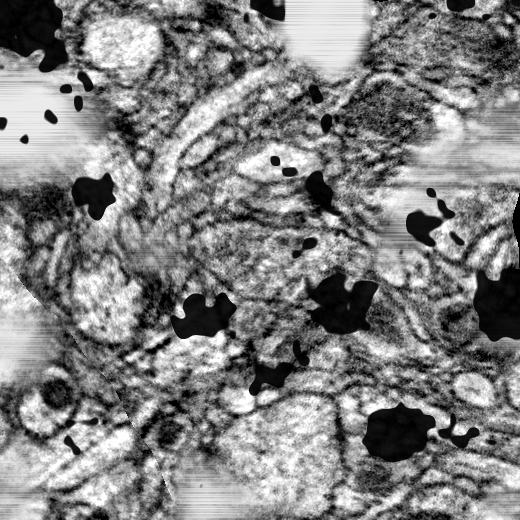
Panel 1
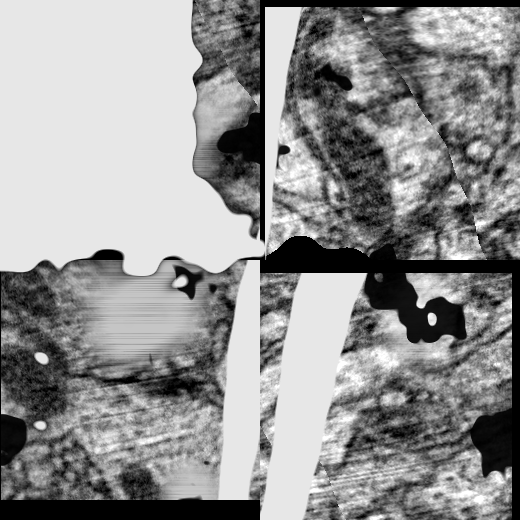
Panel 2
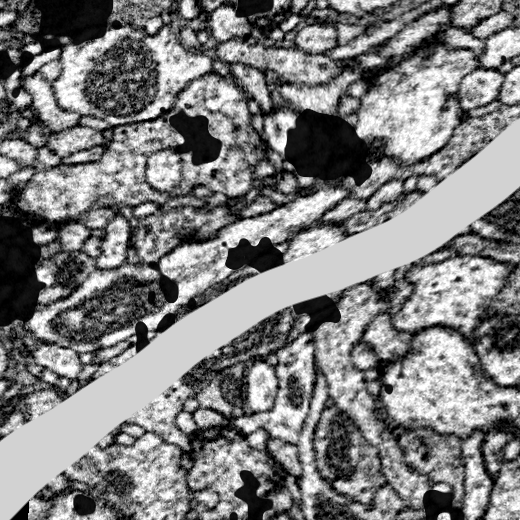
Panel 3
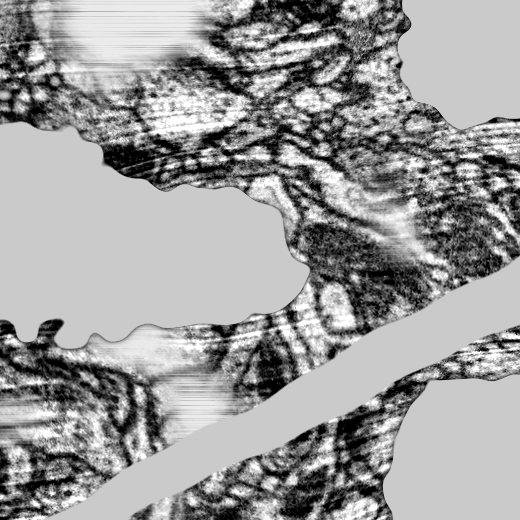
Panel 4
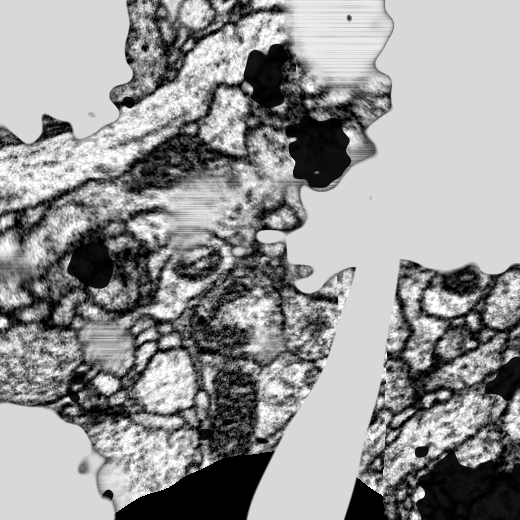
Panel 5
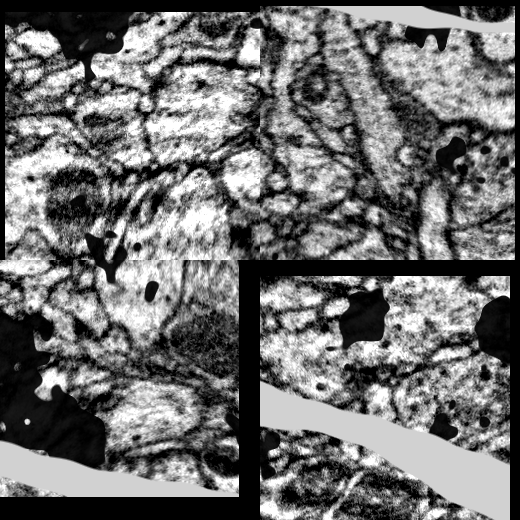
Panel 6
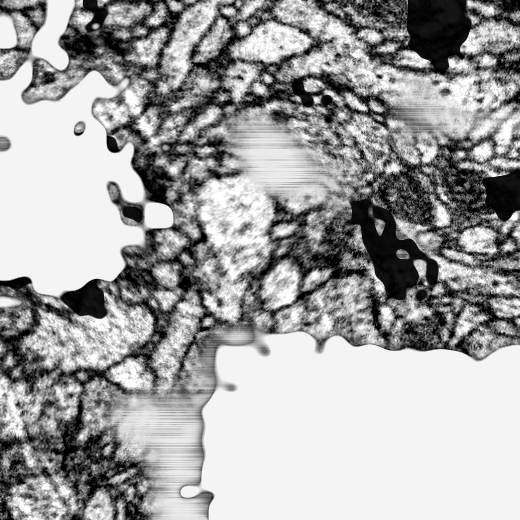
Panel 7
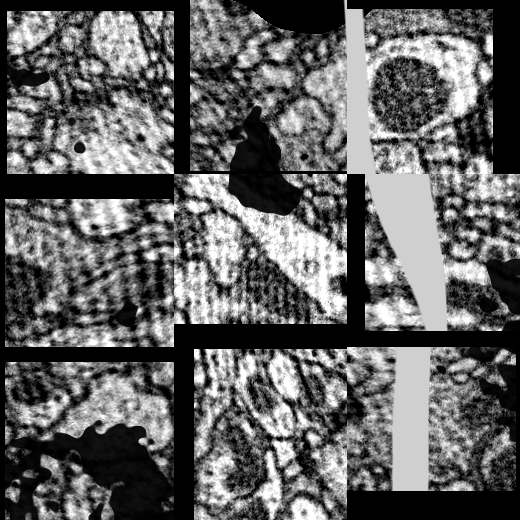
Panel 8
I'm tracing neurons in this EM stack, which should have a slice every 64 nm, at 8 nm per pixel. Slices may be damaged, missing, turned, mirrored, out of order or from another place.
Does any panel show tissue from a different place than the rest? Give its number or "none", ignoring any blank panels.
none

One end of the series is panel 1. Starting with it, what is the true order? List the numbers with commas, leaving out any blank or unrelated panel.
1, 7, 6, 4, 3, 8, 2, 5

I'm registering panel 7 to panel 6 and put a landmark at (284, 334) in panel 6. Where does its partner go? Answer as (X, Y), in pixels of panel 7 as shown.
(478, 74)

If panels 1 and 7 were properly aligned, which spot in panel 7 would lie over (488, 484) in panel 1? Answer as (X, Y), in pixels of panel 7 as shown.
(515, 324)

